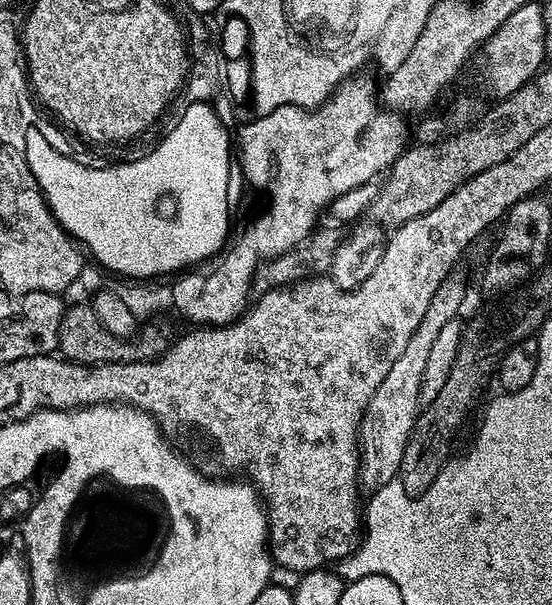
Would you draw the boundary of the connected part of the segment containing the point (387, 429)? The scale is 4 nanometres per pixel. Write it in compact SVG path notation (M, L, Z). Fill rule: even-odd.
M447 277L440 289L432 296L428 310L424 312L424 321L416 325L416 333L408 340L404 353L396 357L392 369L380 381L376 393L372 393L372 401L368 401L366 411L362 414L362 423L358 427L358 482L366 493L379 491L388 481L398 478L400 461L404 461L404 445L408 445L408 437L420 414L420 391L424 381L424 368L431 353L432 345L440 329L448 325L448 321L459 318L463 313L462 302L466 299L466 287L455 277Z

